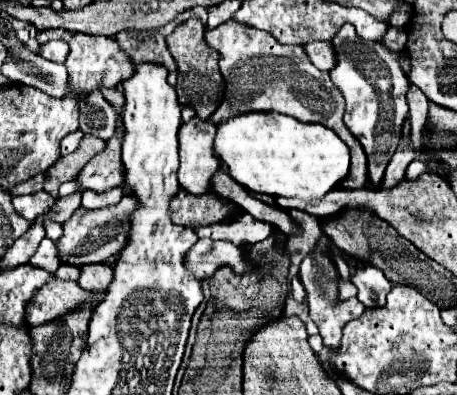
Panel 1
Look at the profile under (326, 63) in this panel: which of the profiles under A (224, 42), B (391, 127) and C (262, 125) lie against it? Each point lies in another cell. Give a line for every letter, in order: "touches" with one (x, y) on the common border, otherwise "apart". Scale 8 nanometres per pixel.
A: touches (312, 62)
B: touches (334, 56)
C: apart

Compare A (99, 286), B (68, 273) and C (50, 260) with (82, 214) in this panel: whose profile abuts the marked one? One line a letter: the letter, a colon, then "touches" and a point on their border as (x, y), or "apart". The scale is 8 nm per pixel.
A: touches (96, 263)
B: touches (71, 263)
C: touches (58, 252)

